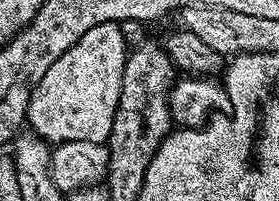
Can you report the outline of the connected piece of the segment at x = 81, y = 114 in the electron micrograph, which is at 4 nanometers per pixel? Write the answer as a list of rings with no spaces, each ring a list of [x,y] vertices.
[[[106,21],[97,27],[89,27],[81,39],[75,41],[69,51],[45,71],[45,75],[30,90],[31,102],[25,105],[25,121],[36,137],[43,138],[48,143],[58,143],[69,140],[87,140],[89,143],[106,142],[113,127],[113,115],[117,111],[117,103],[123,86],[123,65],[129,56],[128,46],[123,40],[123,30],[116,22]]]

